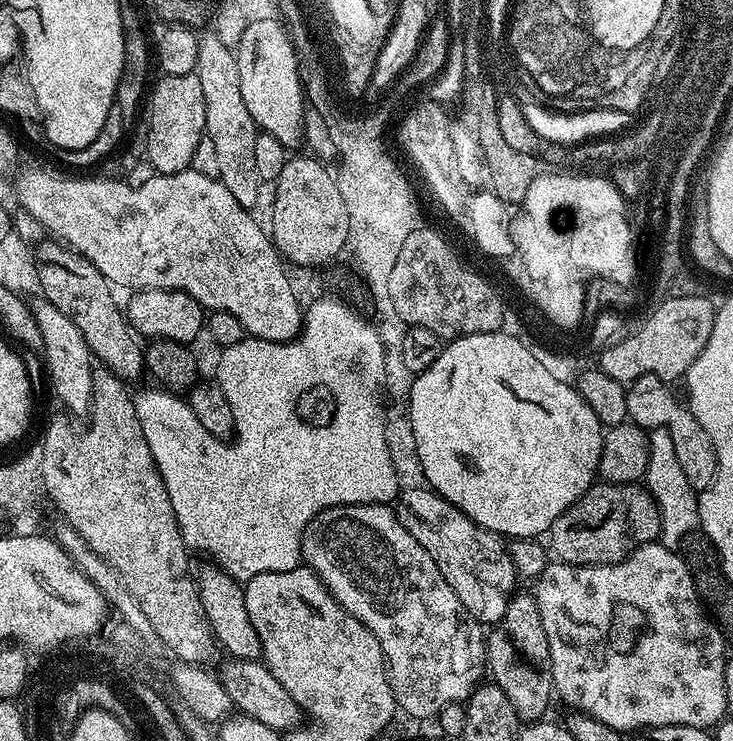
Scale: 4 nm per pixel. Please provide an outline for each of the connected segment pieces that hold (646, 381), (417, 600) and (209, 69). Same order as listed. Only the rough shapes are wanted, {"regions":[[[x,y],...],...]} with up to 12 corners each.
{"regions":[[[640,375],[625,389],[628,420],[665,428],[692,488],[716,477],[711,438],[669,383]],[[386,504],[320,512],[303,563],[374,634],[401,713],[485,675],[486,632]],[[200,36],[194,75],[218,178],[243,208],[262,188],[235,51]]]}

